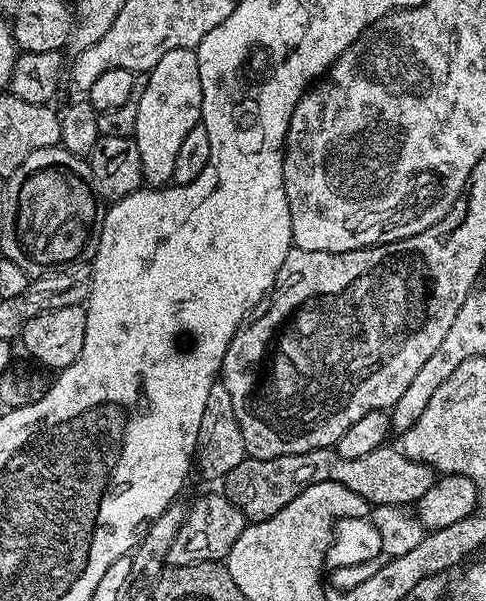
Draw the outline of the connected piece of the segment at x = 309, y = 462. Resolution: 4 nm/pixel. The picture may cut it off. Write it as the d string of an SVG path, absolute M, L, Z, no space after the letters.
M384 445L373 449L373 453L365 453L365 457L341 457L341 453L329 447L313 449L309 453L297 453L271 459L259 459L248 456L240 465L231 469L221 480L221 491L231 503L237 505L250 522L267 520L273 514L299 496L302 491L309 489L309 485L317 485L325 481L333 481L337 485L345 485L345 489L353 489L361 497L365 497L367 503L380 507L401 507L404 505L418 504L425 493L435 486L437 482L437 471L431 464L420 459L411 459L398 446Z

